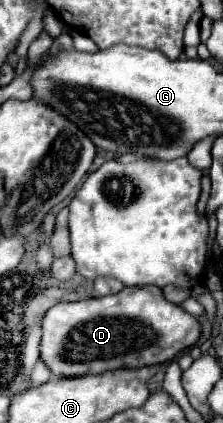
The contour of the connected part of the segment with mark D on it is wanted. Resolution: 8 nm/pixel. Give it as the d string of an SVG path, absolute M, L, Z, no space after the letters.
M135 286L135 288L125 288L113 296L89 298L81 302L61 302L49 308L47 314L43 316L41 358L57 378L103 374L107 370L141 368L141 366L169 362L173 356L187 352L199 340L199 336L201 336L199 320L189 312L185 312L181 306L167 302L161 288Z

